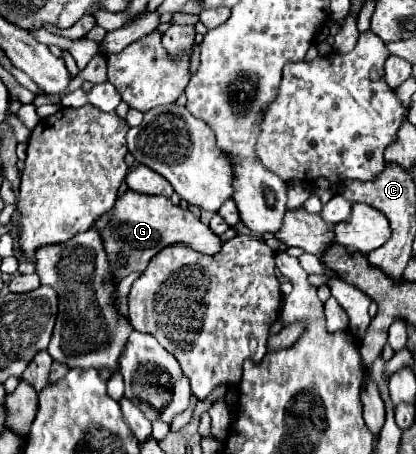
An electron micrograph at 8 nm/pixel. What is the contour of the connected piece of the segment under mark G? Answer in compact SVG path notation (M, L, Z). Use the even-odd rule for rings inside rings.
M126 190L116 200L114 208L102 214L94 222L94 228L102 236L104 250L108 254L108 262L114 268L118 280L126 278L132 272L144 272L152 256L170 244L180 242L202 254L216 254L222 246L220 238L212 234L212 230L206 224L202 224L190 210L174 206L164 196L146 196L134 190ZM120 260L126 260L124 266L120 266Z

